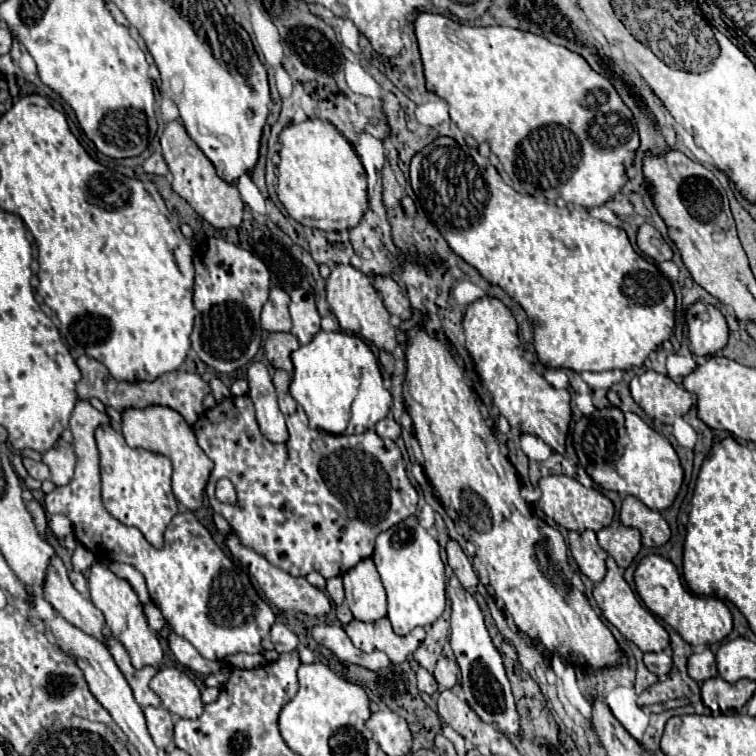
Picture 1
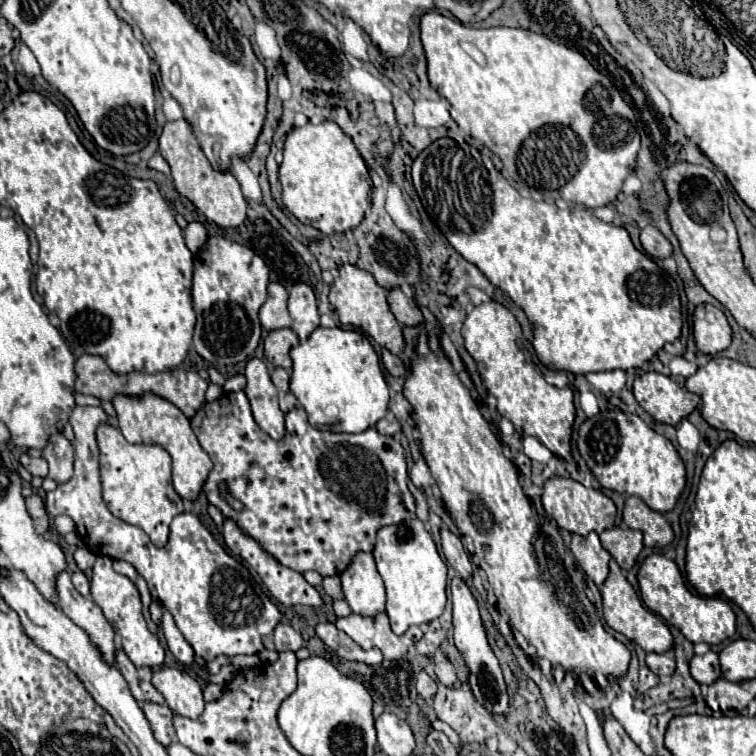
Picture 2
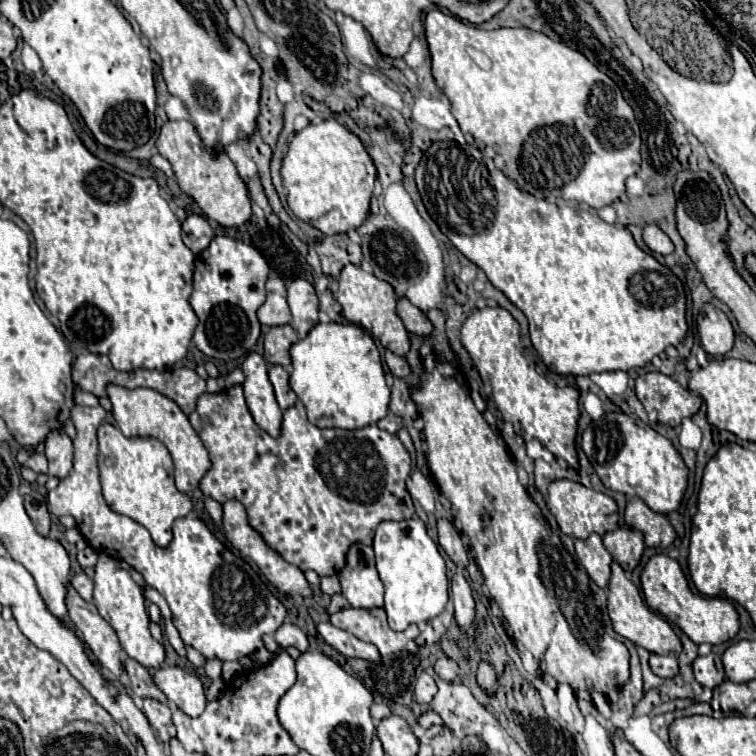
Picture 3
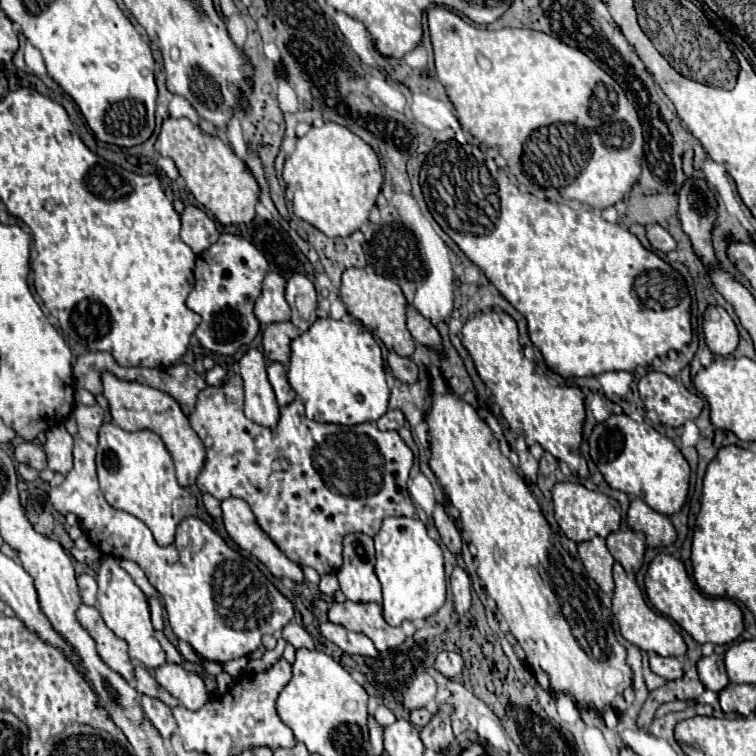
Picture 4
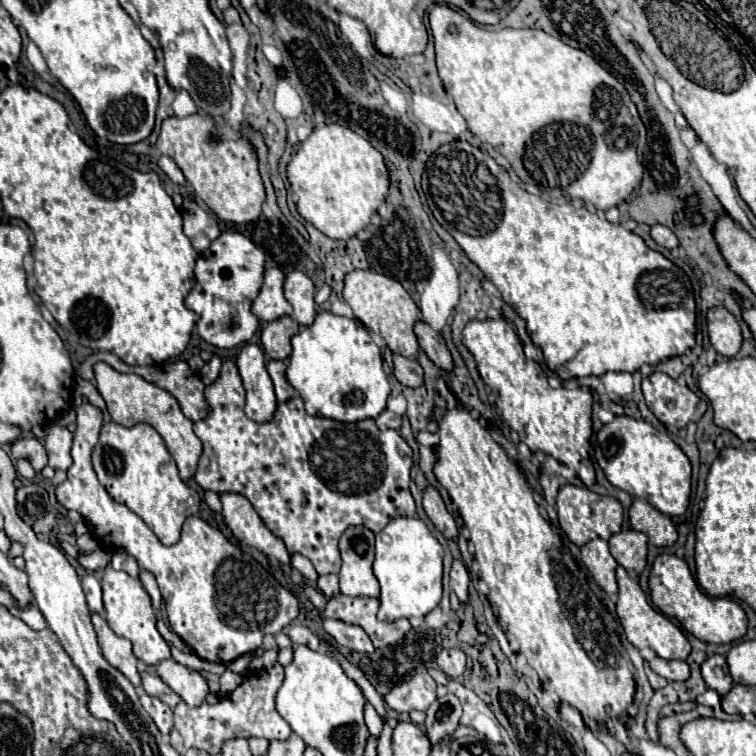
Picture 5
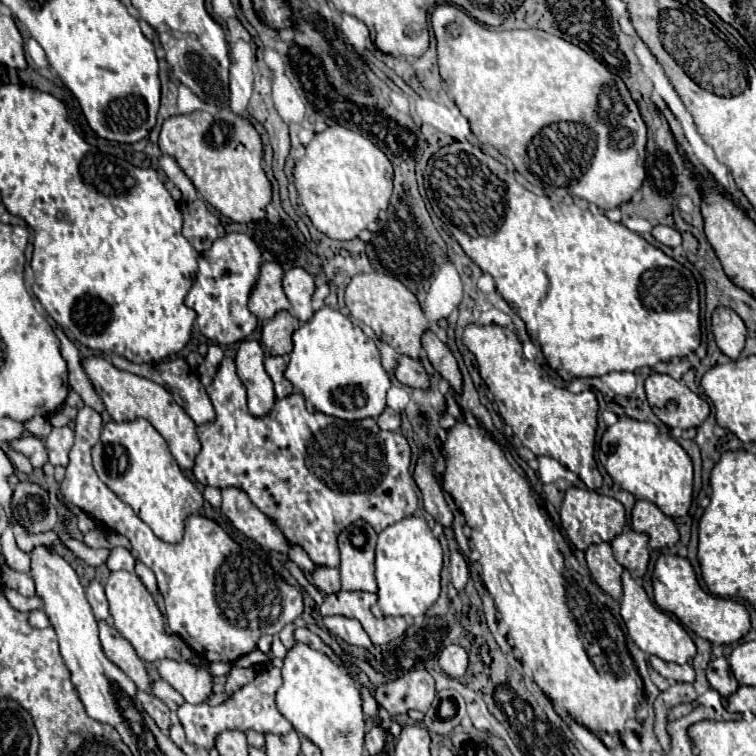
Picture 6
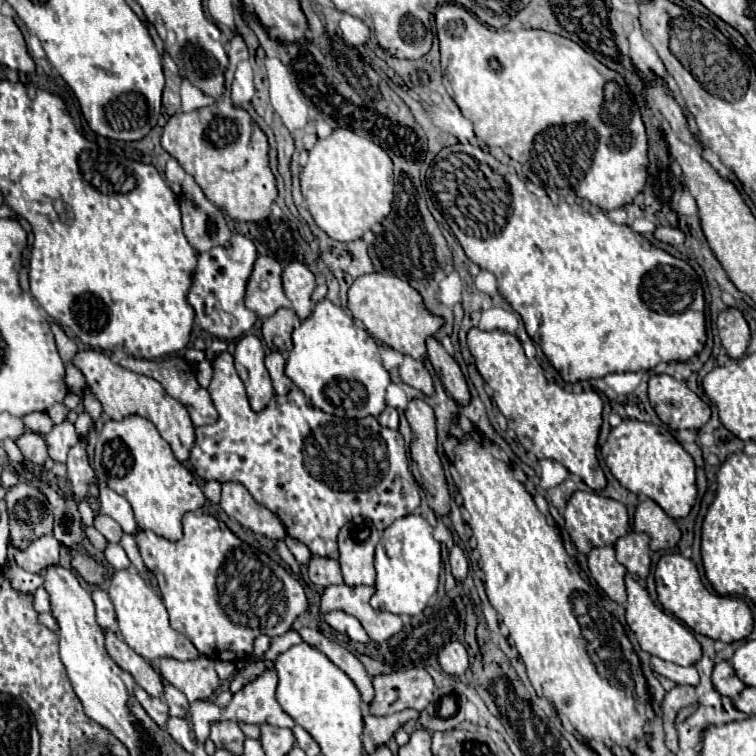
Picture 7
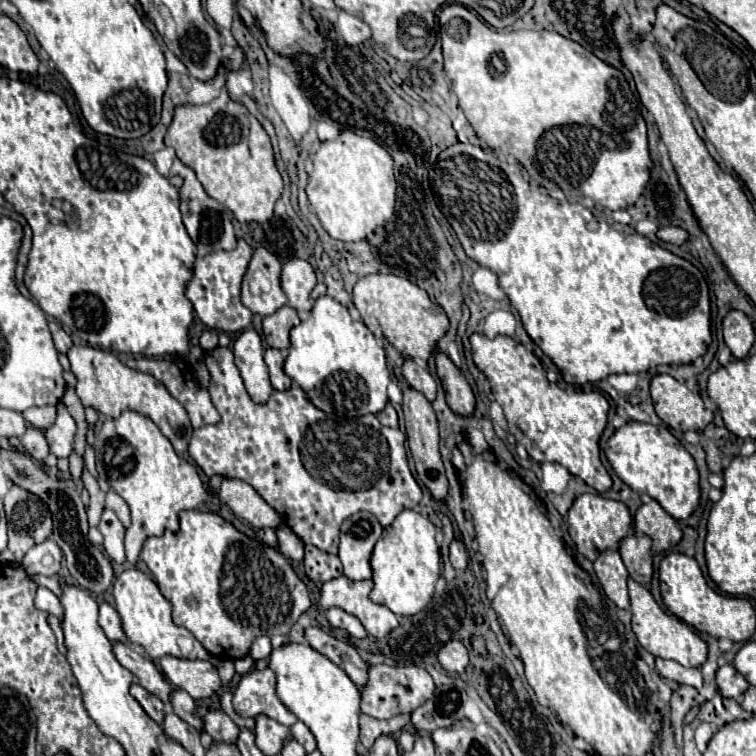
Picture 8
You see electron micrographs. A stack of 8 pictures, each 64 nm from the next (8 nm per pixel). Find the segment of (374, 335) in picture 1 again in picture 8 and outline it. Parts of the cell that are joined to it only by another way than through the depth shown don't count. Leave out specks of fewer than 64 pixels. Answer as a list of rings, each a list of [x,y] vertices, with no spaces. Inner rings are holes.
[[[372,274],[358,280],[354,286],[354,304],[366,325],[369,325],[368,316],[376,318],[390,344],[402,356],[408,356],[412,360],[428,360],[438,340],[450,328],[448,316],[442,306],[432,302],[430,296],[408,278],[400,278],[394,274]]]

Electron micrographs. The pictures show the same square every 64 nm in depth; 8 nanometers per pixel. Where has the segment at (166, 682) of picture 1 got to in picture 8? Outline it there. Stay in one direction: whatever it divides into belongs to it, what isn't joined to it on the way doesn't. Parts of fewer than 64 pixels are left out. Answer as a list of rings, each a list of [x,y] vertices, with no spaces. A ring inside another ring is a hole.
[[[162,656],[160,668],[176,688],[186,690],[194,700],[206,700],[222,686],[216,666],[212,666],[206,660]]]

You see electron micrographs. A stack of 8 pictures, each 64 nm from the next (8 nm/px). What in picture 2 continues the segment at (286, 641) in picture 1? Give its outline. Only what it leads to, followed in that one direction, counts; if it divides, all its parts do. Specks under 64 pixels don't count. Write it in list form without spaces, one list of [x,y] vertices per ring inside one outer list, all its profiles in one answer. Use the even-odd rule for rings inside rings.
[[[280,622],[274,630],[274,644],[276,644],[278,652],[282,652],[282,650],[296,652],[298,648],[304,646],[304,640],[302,640],[302,634],[296,632],[288,622]]]

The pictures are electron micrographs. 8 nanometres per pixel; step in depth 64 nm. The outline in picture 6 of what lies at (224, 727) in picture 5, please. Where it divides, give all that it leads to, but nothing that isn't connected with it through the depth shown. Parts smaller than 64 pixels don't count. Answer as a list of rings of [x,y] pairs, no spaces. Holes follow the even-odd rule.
[[[266,668],[262,672],[258,672],[258,676],[242,686],[240,690],[236,690],[224,704],[220,706],[208,706],[208,702],[202,704],[182,704],[176,712],[178,720],[184,726],[186,738],[188,742],[202,746],[206,750],[210,750],[214,746],[214,738],[220,730],[256,730],[256,732],[272,732],[272,734],[284,734],[292,730],[292,724],[280,714],[276,702],[274,702],[274,694],[282,684],[282,676],[280,676],[280,668]]]

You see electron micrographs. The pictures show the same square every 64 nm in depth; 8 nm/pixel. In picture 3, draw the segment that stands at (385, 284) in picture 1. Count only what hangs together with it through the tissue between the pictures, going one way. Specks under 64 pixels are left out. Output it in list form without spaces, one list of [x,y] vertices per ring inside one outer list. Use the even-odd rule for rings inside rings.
[[[400,298],[398,300],[398,316],[404,322],[404,328],[418,336],[418,338],[428,338],[432,334],[432,324],[426,318],[426,314],[422,310],[418,310],[414,304],[410,304],[408,298]]]

